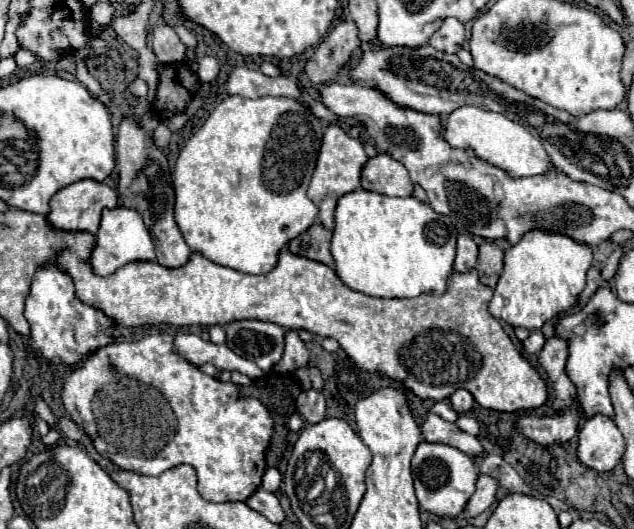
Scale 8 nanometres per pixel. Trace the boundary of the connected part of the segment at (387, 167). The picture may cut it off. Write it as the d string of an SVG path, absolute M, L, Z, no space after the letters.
M378 153L366 161L360 173L360 183L362 189L390 197L412 195L412 179L408 175L408 169L388 153Z

